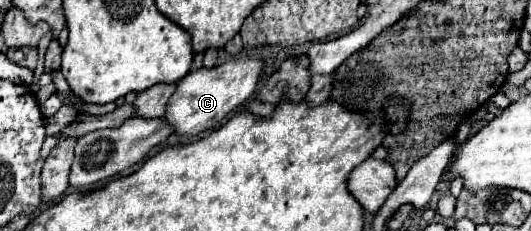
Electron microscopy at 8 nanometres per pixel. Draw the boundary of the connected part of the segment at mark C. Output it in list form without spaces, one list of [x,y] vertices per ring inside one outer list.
[[[231,58],[229,62],[211,70],[191,70],[183,80],[177,82],[177,88],[167,102],[163,120],[171,124],[177,136],[195,136],[203,130],[215,128],[227,114],[241,108],[241,104],[253,96],[261,68],[263,62],[257,58]]]

